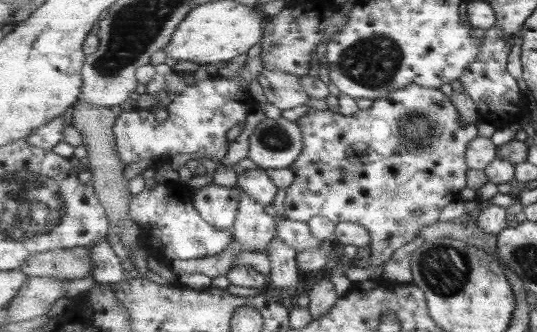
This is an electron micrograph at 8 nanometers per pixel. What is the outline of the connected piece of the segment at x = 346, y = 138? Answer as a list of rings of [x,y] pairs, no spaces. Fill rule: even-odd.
[[[411,84],[407,87],[392,91],[385,97],[374,100],[370,108],[360,109],[352,116],[342,116],[337,112],[331,112],[329,109],[317,110],[310,108],[310,110],[296,122],[300,124],[301,131],[303,131],[305,149],[301,152],[300,158],[298,158],[296,163],[293,163],[290,168],[291,171],[295,173],[296,179],[293,181],[293,185],[286,190],[283,216],[286,219],[308,223],[313,217],[323,215],[323,217],[329,219],[336,225],[339,225],[339,223],[359,223],[363,225],[363,227],[369,229],[369,232],[371,232],[371,260],[372,265],[375,267],[387,263],[387,261],[391,259],[391,255],[393,255],[397,249],[411,243],[411,241],[419,236],[419,232],[421,232],[423,228],[438,223],[439,215],[441,215],[441,211],[443,211],[442,207],[447,207],[449,203],[459,200],[459,192],[463,191],[468,185],[468,173],[470,169],[466,161],[466,156],[469,144],[479,137],[475,127],[461,124],[459,111],[457,111],[457,107],[451,103],[449,96],[445,95],[445,93],[439,89],[423,87],[417,84]],[[416,211],[421,212],[417,217],[413,215]]]

